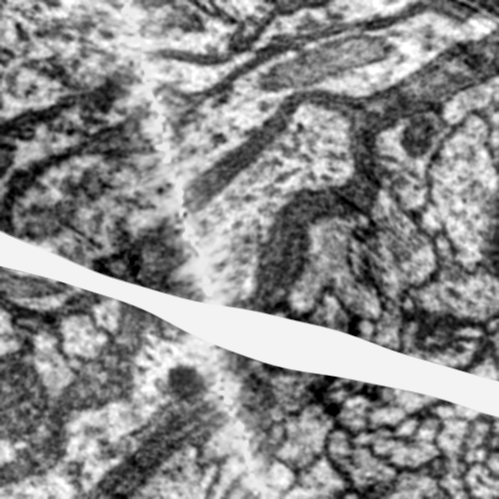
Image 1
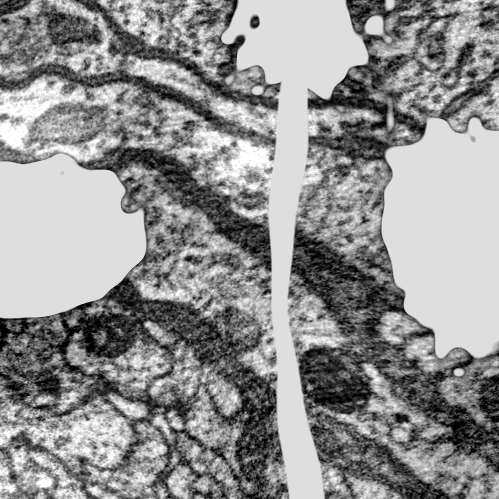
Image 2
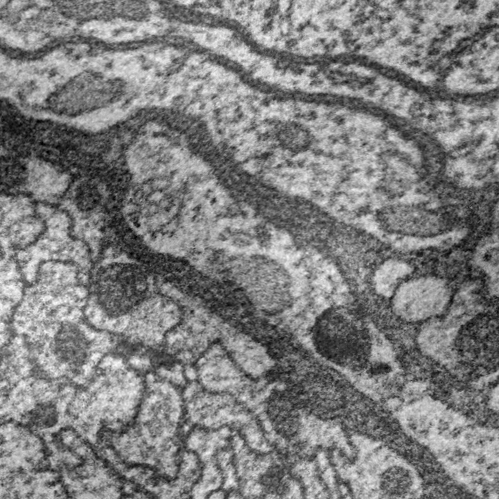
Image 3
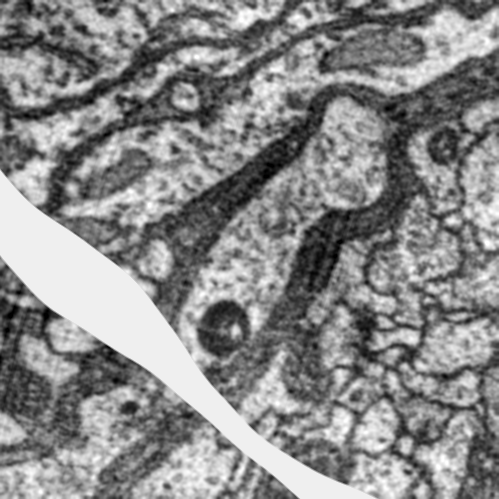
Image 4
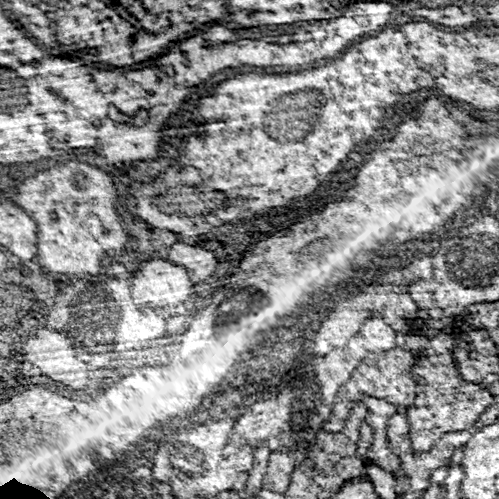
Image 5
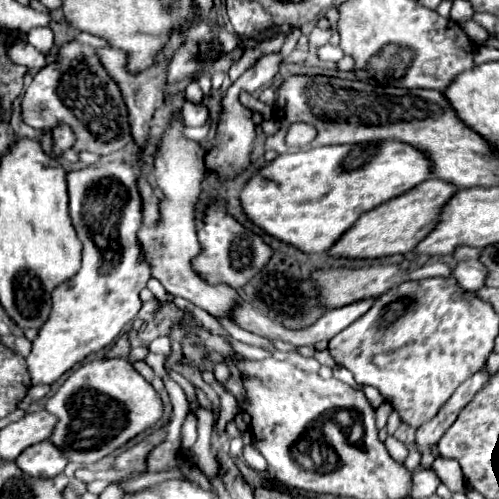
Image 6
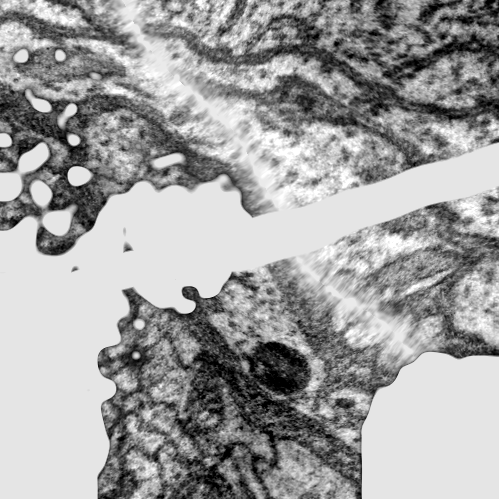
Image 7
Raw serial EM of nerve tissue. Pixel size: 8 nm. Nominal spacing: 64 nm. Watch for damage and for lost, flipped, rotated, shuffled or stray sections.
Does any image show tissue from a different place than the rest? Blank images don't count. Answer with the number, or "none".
6

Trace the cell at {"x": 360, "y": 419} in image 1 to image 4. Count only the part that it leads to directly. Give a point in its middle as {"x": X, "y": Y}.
{"x": 391, "y": 357}

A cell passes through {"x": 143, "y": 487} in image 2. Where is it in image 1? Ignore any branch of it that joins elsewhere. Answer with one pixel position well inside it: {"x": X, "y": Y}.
{"x": 411, "y": 453}

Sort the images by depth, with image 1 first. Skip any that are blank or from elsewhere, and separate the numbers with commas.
1, 4, 7, 2, 3, 5

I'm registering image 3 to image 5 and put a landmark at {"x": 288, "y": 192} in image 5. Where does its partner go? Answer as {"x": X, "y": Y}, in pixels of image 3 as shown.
{"x": 291, "y": 200}

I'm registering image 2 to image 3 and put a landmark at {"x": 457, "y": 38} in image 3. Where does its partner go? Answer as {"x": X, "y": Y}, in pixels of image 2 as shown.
{"x": 462, "y": 84}

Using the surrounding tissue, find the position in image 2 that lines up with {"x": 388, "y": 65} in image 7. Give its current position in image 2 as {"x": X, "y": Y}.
{"x": 439, "y": 103}

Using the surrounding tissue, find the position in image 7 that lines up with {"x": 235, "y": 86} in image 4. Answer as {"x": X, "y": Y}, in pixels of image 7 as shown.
{"x": 254, "y": 103}

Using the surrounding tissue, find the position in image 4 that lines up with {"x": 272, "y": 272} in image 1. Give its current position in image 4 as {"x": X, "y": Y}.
{"x": 294, "y": 271}

